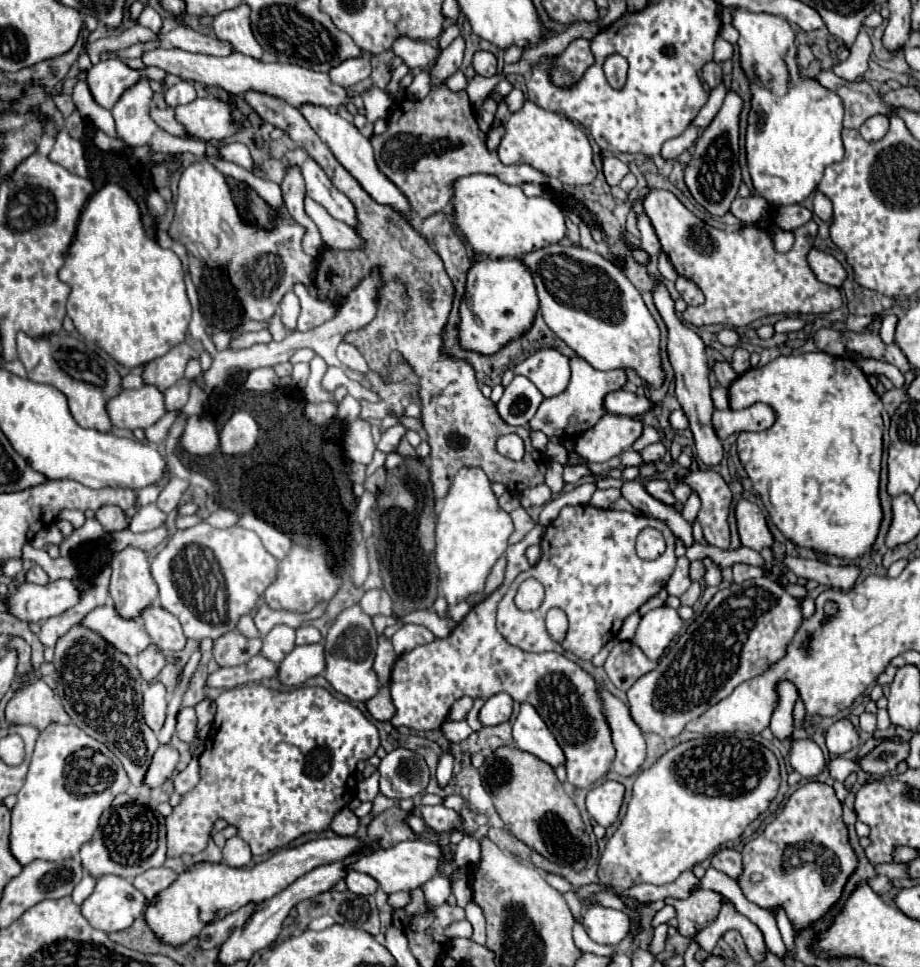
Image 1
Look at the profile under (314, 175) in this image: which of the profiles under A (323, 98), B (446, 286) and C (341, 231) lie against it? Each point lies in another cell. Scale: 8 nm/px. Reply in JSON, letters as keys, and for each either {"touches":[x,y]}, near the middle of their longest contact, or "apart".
{"A":"apart","B":{"touches":[336,188]},"C":{"touches":[328,211]}}

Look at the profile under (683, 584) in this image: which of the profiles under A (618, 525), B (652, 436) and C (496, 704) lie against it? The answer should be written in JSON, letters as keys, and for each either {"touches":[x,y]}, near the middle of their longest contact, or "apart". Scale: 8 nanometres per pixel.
{"A":{"touches":[672,572]},"B":"apart","C":"apart"}

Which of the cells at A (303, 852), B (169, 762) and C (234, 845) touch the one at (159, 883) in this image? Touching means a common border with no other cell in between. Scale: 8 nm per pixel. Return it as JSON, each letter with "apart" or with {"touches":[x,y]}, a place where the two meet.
{"A":{"touches":[168,885]},"B":"apart","C":"apart"}

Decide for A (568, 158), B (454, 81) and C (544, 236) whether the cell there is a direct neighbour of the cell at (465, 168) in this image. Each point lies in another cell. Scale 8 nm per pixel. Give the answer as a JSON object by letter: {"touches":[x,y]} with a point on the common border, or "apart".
{"A":{"touches":[520,163]},"B":{"touches":[453,90]},"C":{"touches":[479,173]}}

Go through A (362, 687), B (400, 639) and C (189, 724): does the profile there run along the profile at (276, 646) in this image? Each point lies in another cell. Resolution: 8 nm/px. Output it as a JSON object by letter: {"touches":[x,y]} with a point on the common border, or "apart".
{"A":"apart","B":"apart","C":"apart"}

